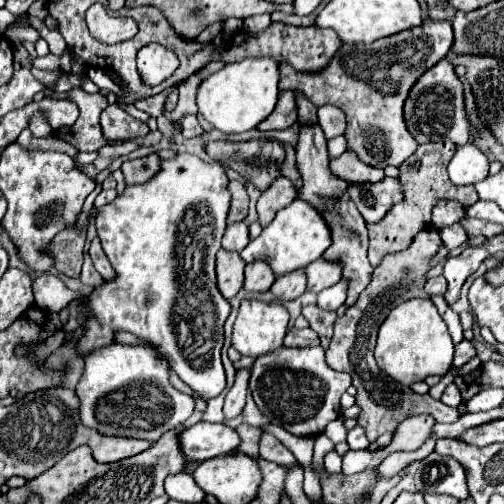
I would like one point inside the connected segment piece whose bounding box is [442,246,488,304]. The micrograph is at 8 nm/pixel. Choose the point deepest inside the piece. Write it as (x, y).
(458, 268)

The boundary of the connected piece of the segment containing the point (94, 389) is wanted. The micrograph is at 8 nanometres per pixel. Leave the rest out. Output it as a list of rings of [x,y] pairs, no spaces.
[[[112,344],[90,354],[76,386],[76,396],[80,398],[80,422],[102,436],[142,438],[154,442],[164,432],[182,428],[194,412],[194,400],[170,386],[168,362],[160,360],[156,350],[144,346]]]

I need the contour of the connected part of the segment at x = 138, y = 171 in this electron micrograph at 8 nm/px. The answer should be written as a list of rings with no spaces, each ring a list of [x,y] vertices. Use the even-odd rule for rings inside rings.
[[[150,154],[140,160],[128,160],[122,164],[122,174],[126,180],[126,186],[132,184],[146,184],[152,180],[162,168],[162,158],[158,154]]]

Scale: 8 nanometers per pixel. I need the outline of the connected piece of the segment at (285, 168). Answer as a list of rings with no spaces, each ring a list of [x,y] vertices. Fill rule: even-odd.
[[[284,144],[284,146],[286,146],[286,154],[290,154],[290,156],[286,156],[286,160],[284,160],[284,164],[282,164],[282,174],[284,174],[288,180],[292,180],[292,184],[294,184],[296,190],[298,190],[302,184],[300,184],[300,172],[296,172],[294,146],[290,146],[290,144]]]

